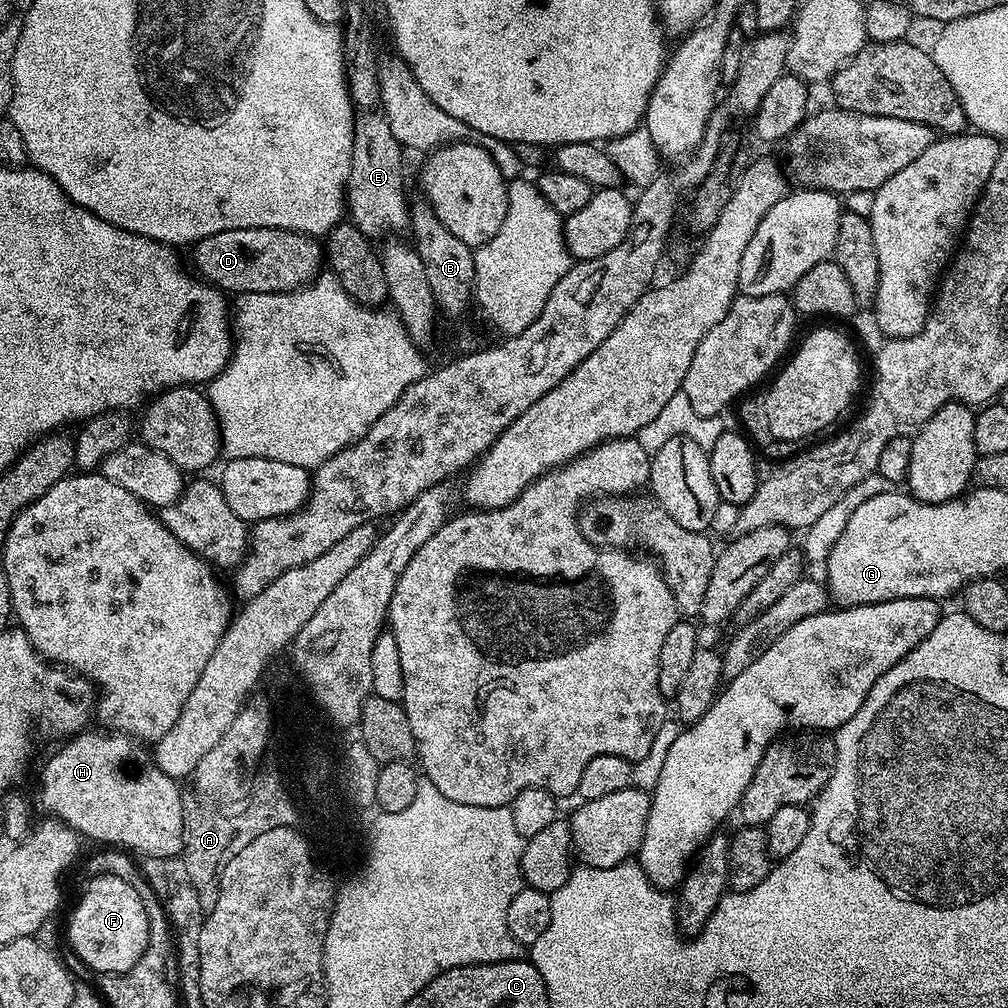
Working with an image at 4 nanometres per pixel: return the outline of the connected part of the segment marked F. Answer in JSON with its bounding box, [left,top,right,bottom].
[68,874,148,974]

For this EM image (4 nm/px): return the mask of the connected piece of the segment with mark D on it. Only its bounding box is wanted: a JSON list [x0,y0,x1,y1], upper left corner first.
[190,228,326,294]

